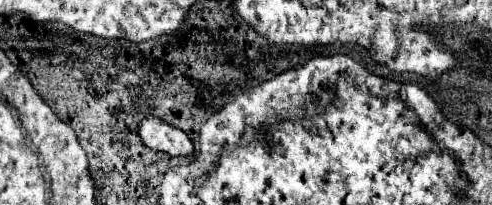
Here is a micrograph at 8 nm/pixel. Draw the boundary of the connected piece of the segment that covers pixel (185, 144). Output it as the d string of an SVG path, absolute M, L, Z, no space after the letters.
M149 115L141 119L137 133L141 141L155 151L163 151L169 155L191 155L193 153L193 143L187 137L187 133L165 123L159 117Z

